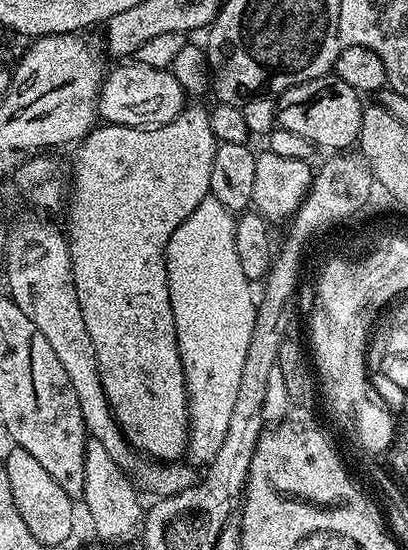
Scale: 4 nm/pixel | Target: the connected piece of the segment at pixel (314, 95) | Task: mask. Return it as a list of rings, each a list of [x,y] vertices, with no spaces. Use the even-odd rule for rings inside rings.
[[[328,73],[305,81],[301,85],[293,85],[288,91],[282,92],[277,99],[277,123],[278,126],[289,129],[289,133],[305,137],[305,141],[314,143],[316,148],[328,147],[328,152],[339,153],[358,144],[364,106],[360,92],[355,91],[353,85],[345,85],[345,81],[341,81],[333,73]]]

